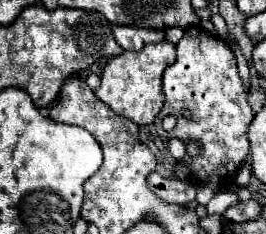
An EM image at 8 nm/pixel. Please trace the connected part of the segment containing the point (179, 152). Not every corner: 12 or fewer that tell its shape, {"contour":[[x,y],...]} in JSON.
{"contour":[[170,139],[166,149],[174,159],[186,155],[186,147],[180,139]]}

